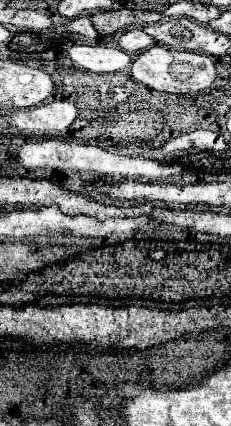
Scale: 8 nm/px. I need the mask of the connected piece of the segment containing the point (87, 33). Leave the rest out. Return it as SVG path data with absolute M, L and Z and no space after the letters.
M89 17L73 19L73 21L69 21L69 23L65 25L65 29L67 29L69 33L77 33L77 35L83 35L83 37L87 37L87 39L95 39L95 37L97 37L97 31L93 29Z

